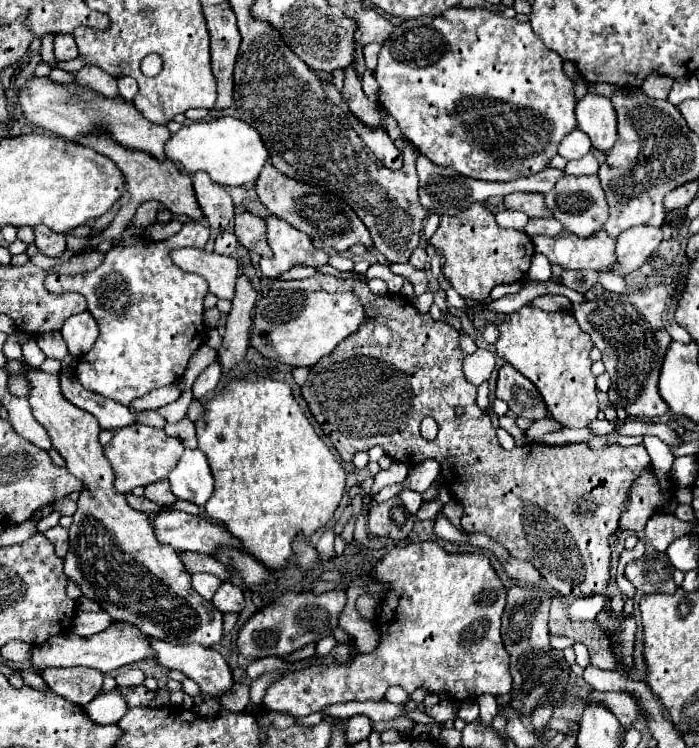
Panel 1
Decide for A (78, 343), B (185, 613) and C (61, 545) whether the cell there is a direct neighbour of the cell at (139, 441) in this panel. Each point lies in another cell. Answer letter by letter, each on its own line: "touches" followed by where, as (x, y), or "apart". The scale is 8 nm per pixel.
A: apart
B: touches (112, 470)
C: apart

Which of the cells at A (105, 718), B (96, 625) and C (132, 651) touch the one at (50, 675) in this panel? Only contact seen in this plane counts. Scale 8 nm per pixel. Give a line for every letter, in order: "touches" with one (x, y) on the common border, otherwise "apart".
A: touches (91, 700)
B: apart
C: touches (75, 666)

